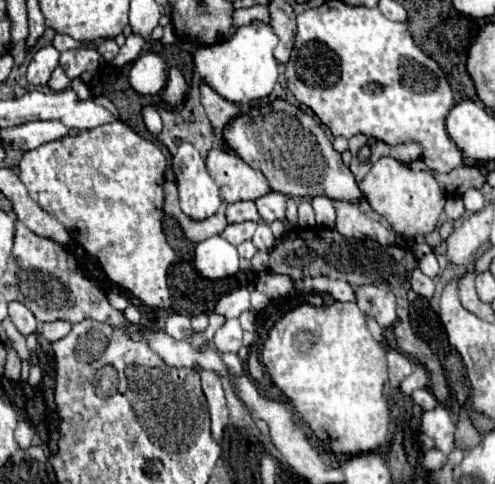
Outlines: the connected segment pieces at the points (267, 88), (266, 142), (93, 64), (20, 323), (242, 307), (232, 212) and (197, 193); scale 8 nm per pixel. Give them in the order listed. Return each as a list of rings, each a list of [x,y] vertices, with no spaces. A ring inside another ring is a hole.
[[[253,20],[247,26],[239,26],[235,34],[231,34],[227,40],[211,46],[201,46],[195,56],[197,72],[217,94],[223,98],[229,98],[229,102],[235,104],[249,104],[259,98],[267,98],[277,82],[277,60],[273,56],[273,50],[277,46],[279,38],[273,32],[271,24]]]
[[[273,100],[263,106],[253,106],[249,112],[239,114],[223,128],[225,144],[251,168],[263,172],[273,192],[293,198],[325,196],[329,200],[361,202],[363,192],[343,164],[341,154],[333,148],[325,128],[315,114],[305,112],[287,100]]]
[[[79,48],[79,50],[61,52],[61,62],[59,64],[63,66],[65,74],[73,80],[73,78],[81,76],[83,72],[97,72],[101,62],[103,62],[103,58],[99,56],[97,50]]]
[[[9,302],[9,316],[23,336],[37,330],[37,320],[35,320],[33,312],[27,306],[23,306],[21,302]]]
[[[237,288],[237,290],[225,294],[215,306],[215,312],[223,314],[225,318],[239,318],[239,314],[245,312],[245,310],[249,310],[249,292],[247,292],[247,288]]]
[[[247,200],[247,202],[233,202],[227,206],[227,222],[245,222],[245,220],[253,220],[259,222],[261,216],[257,214],[257,206],[255,202]]]
[[[181,144],[173,156],[181,210],[191,218],[209,218],[221,206],[219,188],[205,168],[205,160],[193,144]]]

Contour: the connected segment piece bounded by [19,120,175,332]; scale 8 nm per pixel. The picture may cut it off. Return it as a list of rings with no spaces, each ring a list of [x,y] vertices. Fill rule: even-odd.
[[[121,120],[111,122],[109,126],[99,126],[97,130],[73,130],[61,140],[41,144],[39,148],[27,150],[21,158],[21,182],[25,184],[29,196],[55,220],[59,220],[69,232],[75,234],[75,240],[95,256],[105,274],[117,282],[141,302],[155,306],[157,318],[149,324],[151,330],[163,332],[171,310],[171,292],[167,286],[167,270],[175,260],[173,248],[167,244],[163,232],[163,182],[167,160],[161,148],[137,132],[133,132]]]

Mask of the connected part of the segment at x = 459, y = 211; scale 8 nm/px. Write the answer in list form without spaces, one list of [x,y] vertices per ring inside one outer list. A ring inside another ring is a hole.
[[[447,200],[445,212],[447,212],[449,218],[457,220],[457,218],[461,218],[461,216],[465,214],[465,206],[463,206],[463,202],[459,202],[459,200]]]

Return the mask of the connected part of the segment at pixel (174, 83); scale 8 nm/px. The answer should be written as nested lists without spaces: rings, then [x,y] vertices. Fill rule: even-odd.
[[[179,68],[169,70],[169,82],[167,82],[163,94],[165,94],[165,102],[169,102],[169,104],[177,104],[185,98],[187,82],[185,82],[183,74],[179,72]]]

